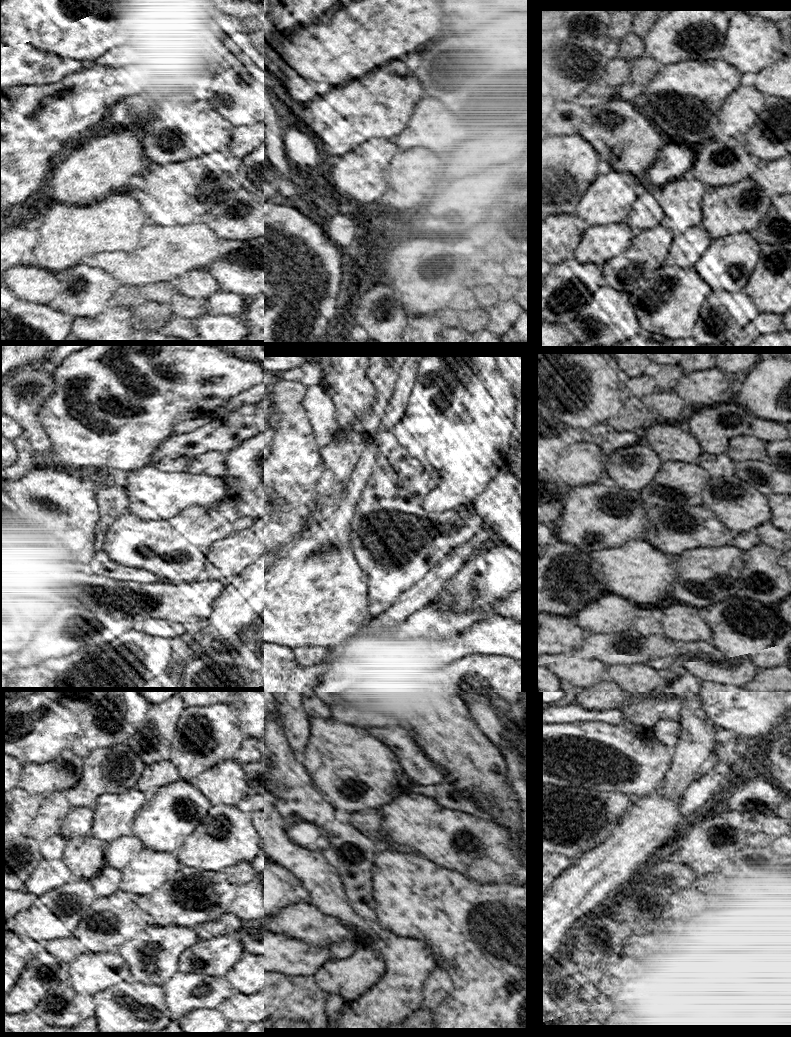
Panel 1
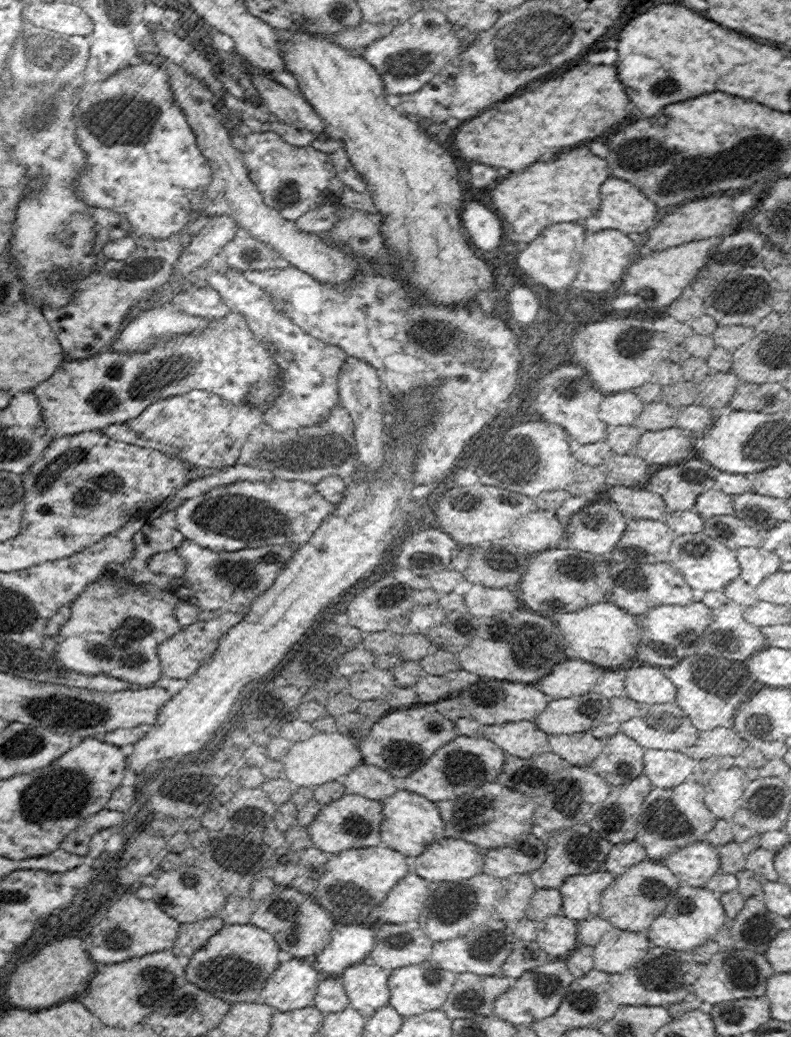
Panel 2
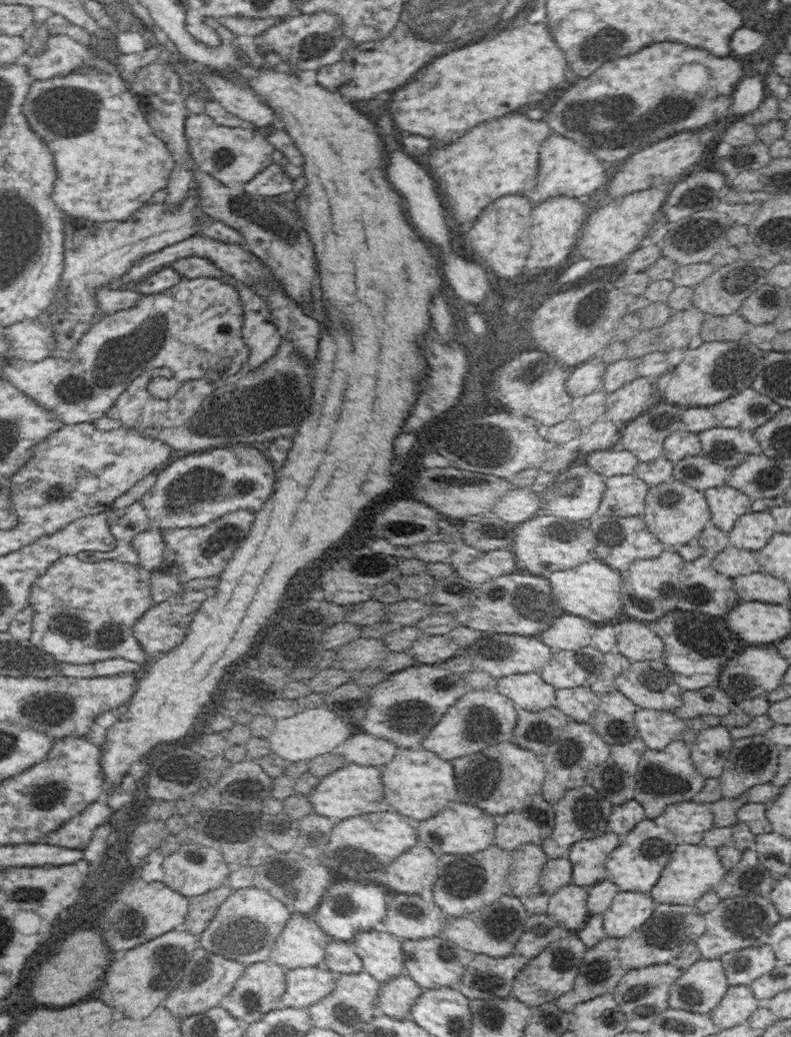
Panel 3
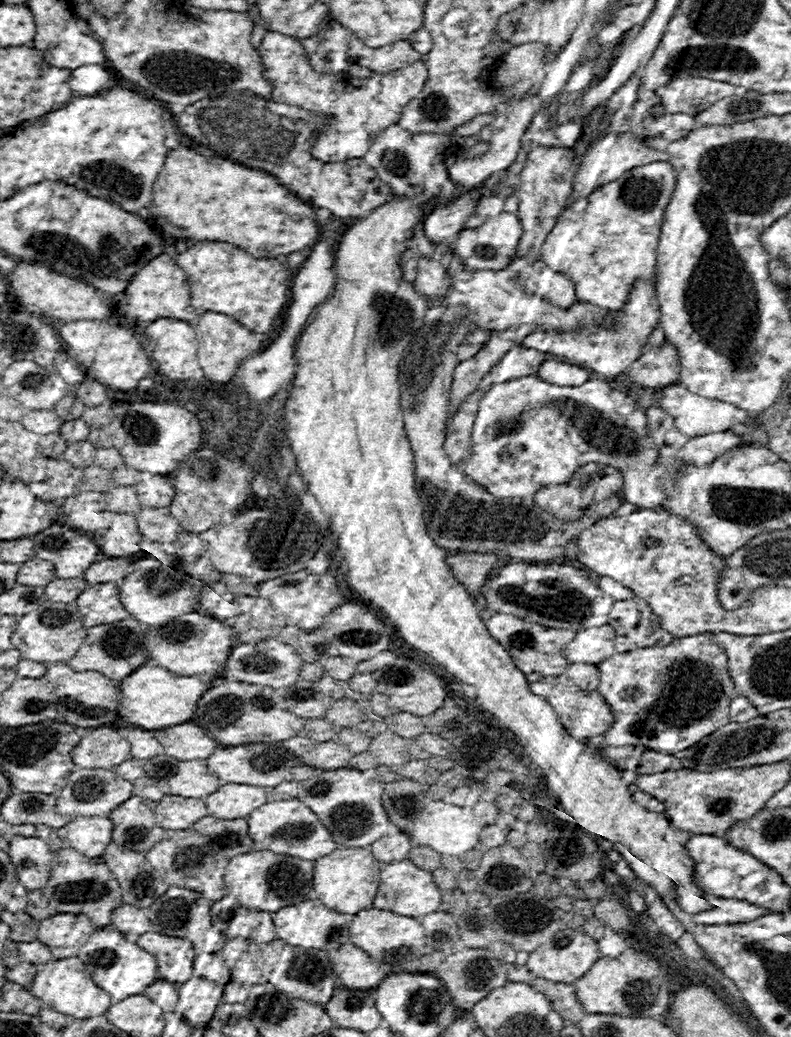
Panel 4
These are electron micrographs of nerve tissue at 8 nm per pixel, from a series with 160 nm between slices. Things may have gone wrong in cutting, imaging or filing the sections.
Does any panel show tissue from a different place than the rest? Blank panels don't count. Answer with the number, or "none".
none

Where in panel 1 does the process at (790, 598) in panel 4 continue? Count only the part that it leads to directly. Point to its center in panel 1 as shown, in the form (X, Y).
(116, 397)

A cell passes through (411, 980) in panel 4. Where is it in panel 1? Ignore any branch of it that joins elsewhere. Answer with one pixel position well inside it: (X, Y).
(673, 163)

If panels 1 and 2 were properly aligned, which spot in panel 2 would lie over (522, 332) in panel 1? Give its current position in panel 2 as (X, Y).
(738, 402)

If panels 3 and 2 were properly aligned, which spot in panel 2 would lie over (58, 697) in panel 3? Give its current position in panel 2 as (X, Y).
(80, 710)

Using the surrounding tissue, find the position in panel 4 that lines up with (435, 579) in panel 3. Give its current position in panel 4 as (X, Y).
(314, 678)

